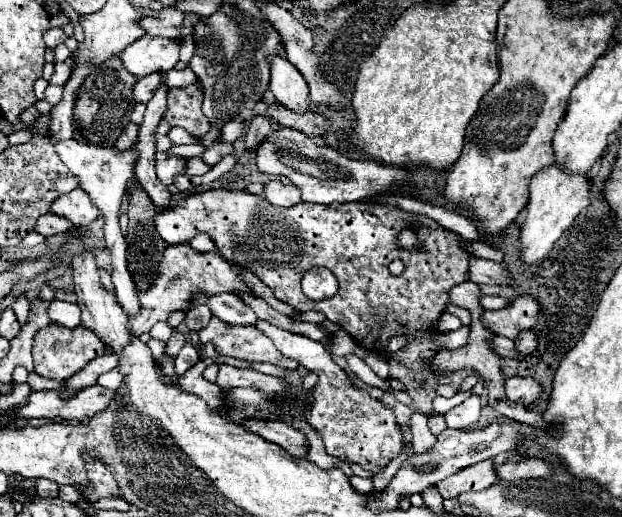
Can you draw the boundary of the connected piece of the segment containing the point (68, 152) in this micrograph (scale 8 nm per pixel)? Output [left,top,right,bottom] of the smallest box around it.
[45,130,141,316]

